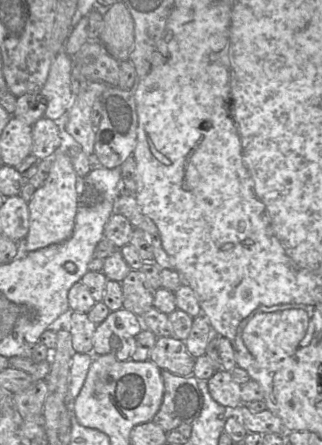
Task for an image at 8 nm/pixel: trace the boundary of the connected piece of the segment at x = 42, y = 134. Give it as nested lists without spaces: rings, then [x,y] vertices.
[[[44,116],[32,126],[31,154],[37,158],[50,157],[64,145],[65,136],[59,122]]]

